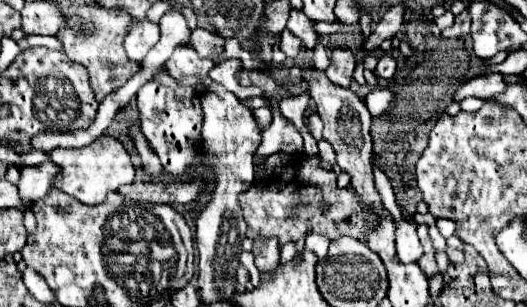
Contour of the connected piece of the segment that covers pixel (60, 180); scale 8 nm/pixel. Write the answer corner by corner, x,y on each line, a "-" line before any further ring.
103,134
85,148
55,148
49,152
49,160
57,168
61,168
61,174
55,176
53,186
87,206
101,204
109,192
119,190
119,186
123,184
131,184
135,176
131,156
125,150
125,146
117,138
107,134

